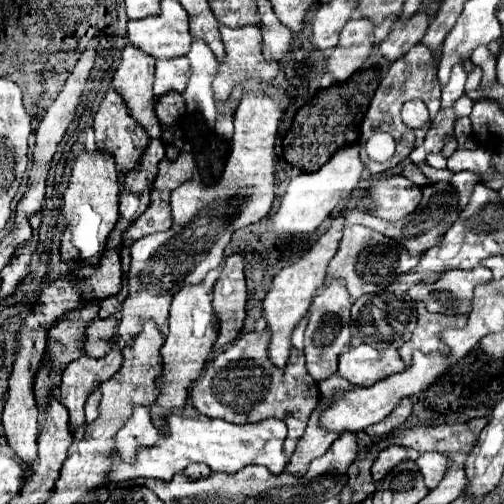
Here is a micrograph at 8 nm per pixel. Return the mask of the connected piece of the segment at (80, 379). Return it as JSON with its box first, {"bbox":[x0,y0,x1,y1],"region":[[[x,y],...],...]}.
{"bbox":[60,335,122,431],"region":[[[118,335],[112,337],[112,347],[102,359],[92,359],[82,355],[72,361],[62,373],[60,403],[70,413],[70,427],[76,431],[84,425],[84,401],[98,387],[98,383],[110,379],[122,365],[122,349],[118,345]]]}

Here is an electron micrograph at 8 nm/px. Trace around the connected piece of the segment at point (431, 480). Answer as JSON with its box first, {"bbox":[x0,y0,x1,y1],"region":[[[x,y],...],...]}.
{"bbox":[414,453,448,489],"region":[[[422,453],[414,459],[414,463],[418,465],[428,489],[436,487],[440,475],[444,475],[444,467],[448,467],[448,459],[442,453]]]}

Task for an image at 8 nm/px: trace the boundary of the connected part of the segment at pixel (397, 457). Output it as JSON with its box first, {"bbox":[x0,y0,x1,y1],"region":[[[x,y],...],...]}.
{"bbox":[372,445,408,481],"region":[[[390,445],[384,451],[380,451],[378,459],[372,465],[372,477],[374,481],[380,481],[390,469],[394,469],[398,463],[408,459],[408,449],[402,445]]]}

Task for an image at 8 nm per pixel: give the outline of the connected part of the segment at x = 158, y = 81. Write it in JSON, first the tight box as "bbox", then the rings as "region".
{"bbox":[154,57,188,95],"region":[[[172,57],[156,61],[154,75],[154,95],[164,95],[168,91],[184,91],[184,83],[188,81],[188,59]]]}

